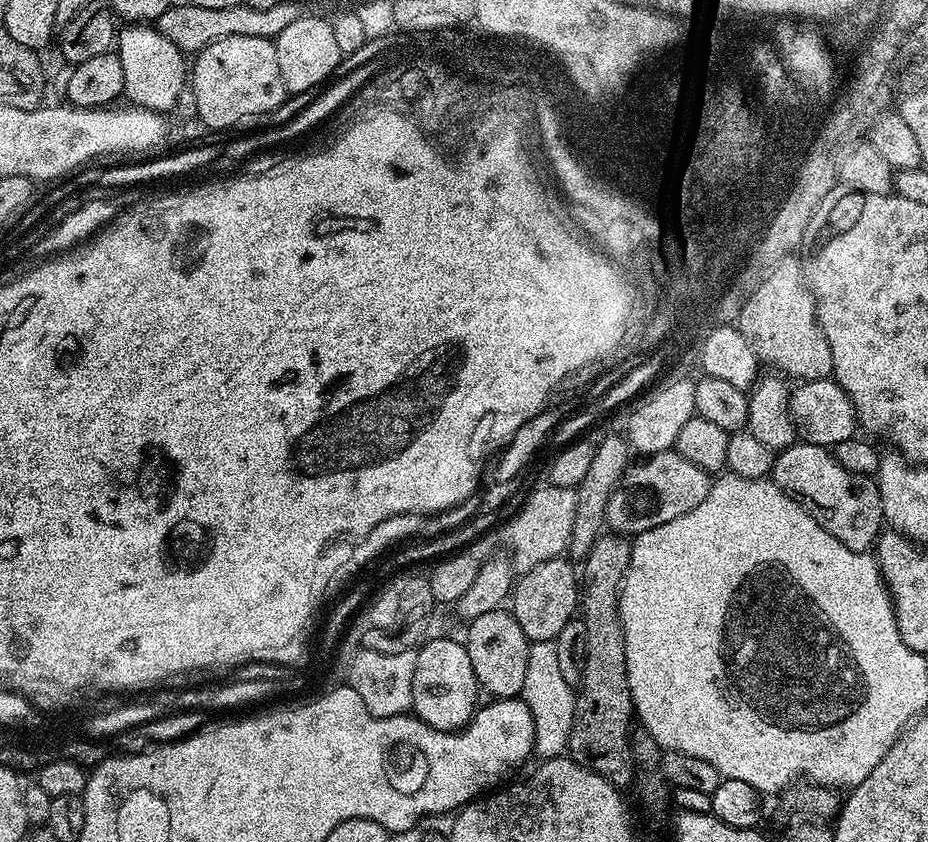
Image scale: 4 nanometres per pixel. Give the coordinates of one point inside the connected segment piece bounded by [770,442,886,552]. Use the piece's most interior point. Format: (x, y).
(849, 506)

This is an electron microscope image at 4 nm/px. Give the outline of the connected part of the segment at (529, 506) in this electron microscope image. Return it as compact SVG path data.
M550 482L545 483L545 488L534 487L519 511L503 525L504 540L512 551L515 567L527 570L543 560L557 559L563 553L560 551L563 548L565 551L572 543L575 513L576 489L554 486Z

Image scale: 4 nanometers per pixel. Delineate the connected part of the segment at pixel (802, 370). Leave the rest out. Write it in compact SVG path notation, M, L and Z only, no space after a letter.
M793 262L772 275L768 284L760 288L760 292L752 297L752 303L744 309L743 325L739 330L752 343L756 357L767 367L768 364L772 367L769 369L796 382L827 380L832 376L834 354L830 342L820 336L820 330L816 328L816 295L804 289L809 282L808 276L798 280L799 266Z

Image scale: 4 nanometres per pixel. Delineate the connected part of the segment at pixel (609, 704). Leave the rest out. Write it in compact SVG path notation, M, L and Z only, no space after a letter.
M604 534L594 542L582 561L582 619L586 626L586 658L584 671L576 692L574 726L570 730L567 755L594 774L606 778L615 787L627 789L636 775L632 757L632 737L630 729L634 724L634 709L630 682L626 674L626 654L624 653L624 624L620 621L620 589L624 586L624 575L630 566L631 543L620 534Z

